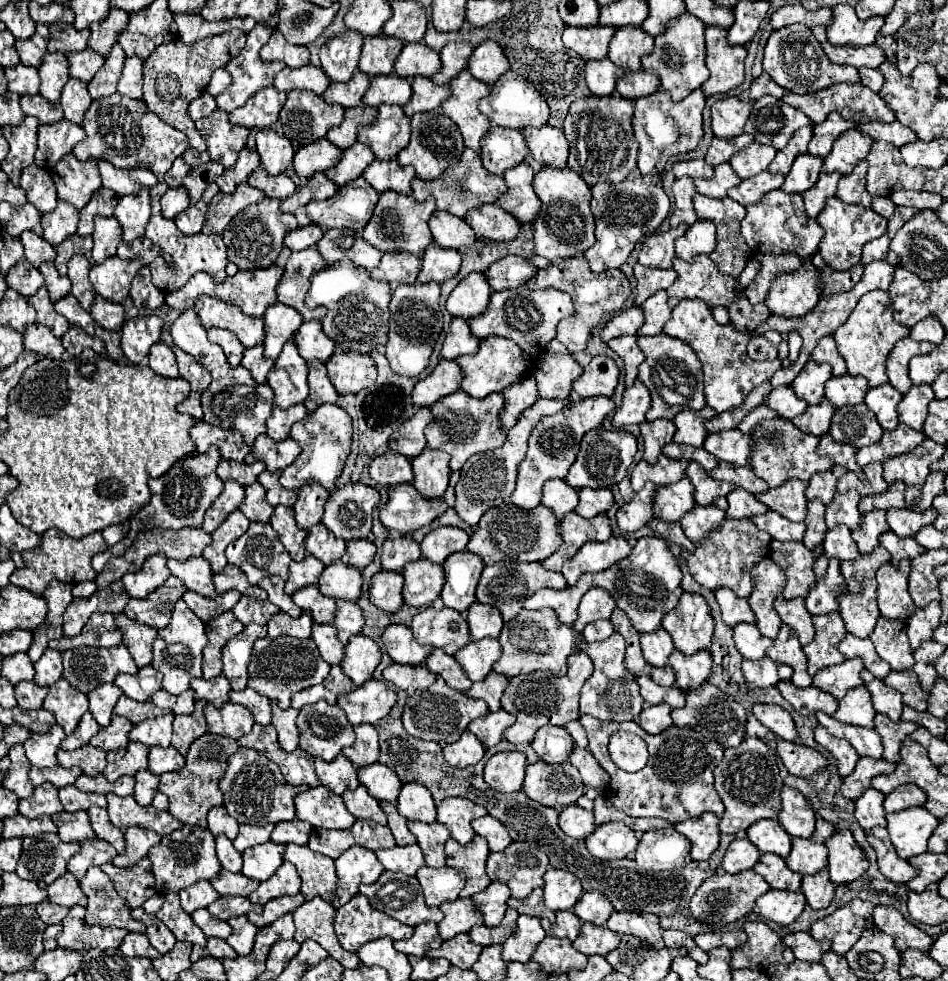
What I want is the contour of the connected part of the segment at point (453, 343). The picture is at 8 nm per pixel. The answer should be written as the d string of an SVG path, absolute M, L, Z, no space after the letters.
M459 317L453 319L451 321L451 329L449 329L449 333L445 337L445 343L443 343L443 349L441 349L443 359L453 361L459 355L475 353L475 351L479 351L479 339L471 335L469 323L459 319Z

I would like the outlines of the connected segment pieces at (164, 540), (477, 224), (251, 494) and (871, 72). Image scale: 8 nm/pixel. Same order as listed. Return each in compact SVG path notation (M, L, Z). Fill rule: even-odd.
M183 527L177 531L163 531L163 529L151 529L151 531L143 531L137 535L137 539L133 541L133 545L125 551L125 555L115 557L107 563L105 571L99 573L95 577L97 587L109 587L111 583L119 581L125 573L135 573L141 569L141 565L145 563L147 557L155 555L155 553L163 553L167 559L177 559L177 561L187 561L191 557L199 557L201 551L211 543L211 535L205 533L203 529L195 529L195 527Z
M497 203L471 209L465 221L471 225L477 237L483 237L489 241L511 241L519 233L519 221L511 213L499 209Z
M253 483L245 487L245 501L239 507L239 511L249 519L249 521L263 521L269 523L273 515L273 507L267 503L263 487L259 483Z
M863 67L863 69L859 69L859 75L861 75L861 83L865 87L869 87L871 91L879 91L883 87L883 83L885 83L879 69L867 69L867 67Z

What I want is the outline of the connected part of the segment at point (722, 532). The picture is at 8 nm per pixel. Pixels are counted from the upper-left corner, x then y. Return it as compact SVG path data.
M725 519L719 529L715 529L709 535L709 541L703 545L697 545L695 553L687 555L687 567L693 579L703 585L705 589L719 589L719 587L729 587L733 589L739 597L749 597L753 591L753 575L751 569L769 553L771 545L771 535L767 531L761 531L755 527L753 521L731 521Z

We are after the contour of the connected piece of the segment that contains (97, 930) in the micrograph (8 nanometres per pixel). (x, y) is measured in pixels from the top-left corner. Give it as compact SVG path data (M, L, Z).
M79 905L71 907L69 915L63 919L61 925L63 925L63 933L57 937L59 947L75 949L75 951L87 951L93 947L117 949L123 943L123 937L127 935L125 929L87 925L85 909Z

